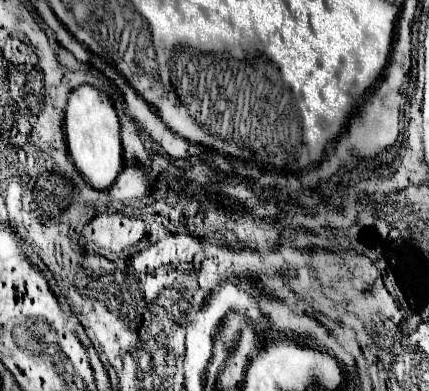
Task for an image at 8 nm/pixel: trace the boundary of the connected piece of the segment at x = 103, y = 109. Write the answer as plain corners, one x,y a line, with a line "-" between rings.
82,85
74,89
68,97
68,107
64,113
64,133
66,133
68,153
78,173
82,175
82,179
94,189
100,189
100,191
108,189
124,167
120,123
108,95
98,91
92,85

